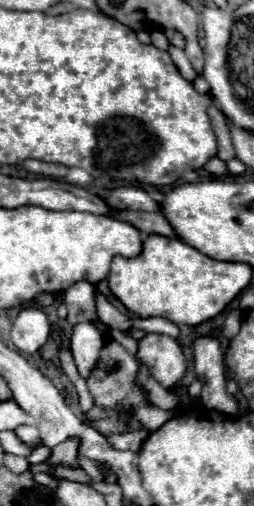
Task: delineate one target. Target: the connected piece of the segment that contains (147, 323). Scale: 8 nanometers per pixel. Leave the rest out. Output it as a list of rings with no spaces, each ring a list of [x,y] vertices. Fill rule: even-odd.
[[[135,318],[135,328],[141,328],[145,332],[165,334],[165,336],[171,336],[171,338],[179,336],[179,328],[165,318]]]

